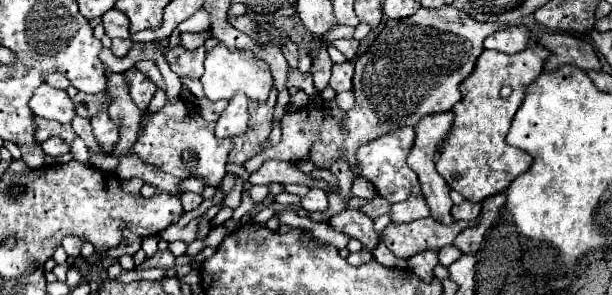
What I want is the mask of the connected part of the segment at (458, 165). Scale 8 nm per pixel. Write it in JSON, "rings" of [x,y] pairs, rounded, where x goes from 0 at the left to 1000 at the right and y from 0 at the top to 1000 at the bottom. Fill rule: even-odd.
{"rings":[[[866,153],[840,186],[791,166],[778,207],[771,254],[752,288],[758,329],[739,369],[739,437],[725,492],[719,492],[709,546],[716,586],[729,607],[729,620],[765,681],[778,688],[791,668],[827,647],[850,586],[866,573],[869,532],[853,505],[833,498],[827,485],[827,458],[840,383],[859,329],[859,295],[879,268],[879,254],[886,247],[886,220],[895,193],[899,166],[882,153]],[[820,295],[837,295],[837,315],[830,329],[820,329]]]}

